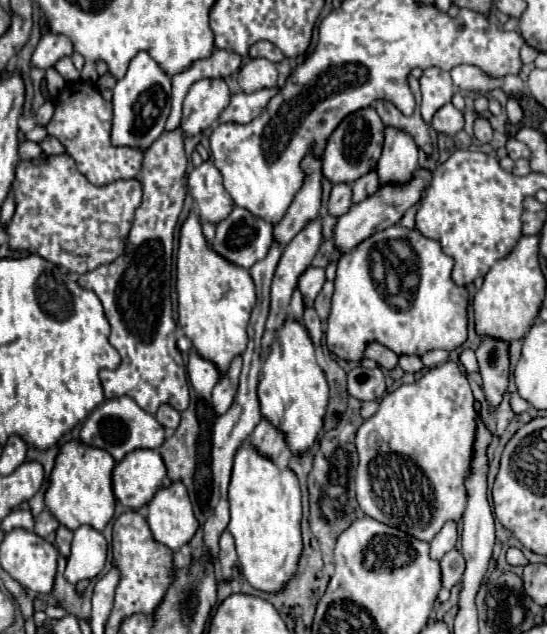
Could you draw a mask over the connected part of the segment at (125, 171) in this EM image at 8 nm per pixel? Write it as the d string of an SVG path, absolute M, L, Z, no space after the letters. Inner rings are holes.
M76 80L76 82L68 82L64 86L64 90L60 92L58 100L56 100L56 110L54 110L54 116L52 120L48 122L48 134L58 138L64 146L66 146L66 152L76 160L76 166L78 170L96 186L102 186L102 184L108 184L108 182L114 182L114 180L120 180L120 178L134 178L138 176L140 168L142 168L142 158L144 158L144 152L140 148L132 148L132 146L114 146L110 142L110 130L112 130L112 102L104 100L98 86L92 84L92 82L86 82L86 80Z

